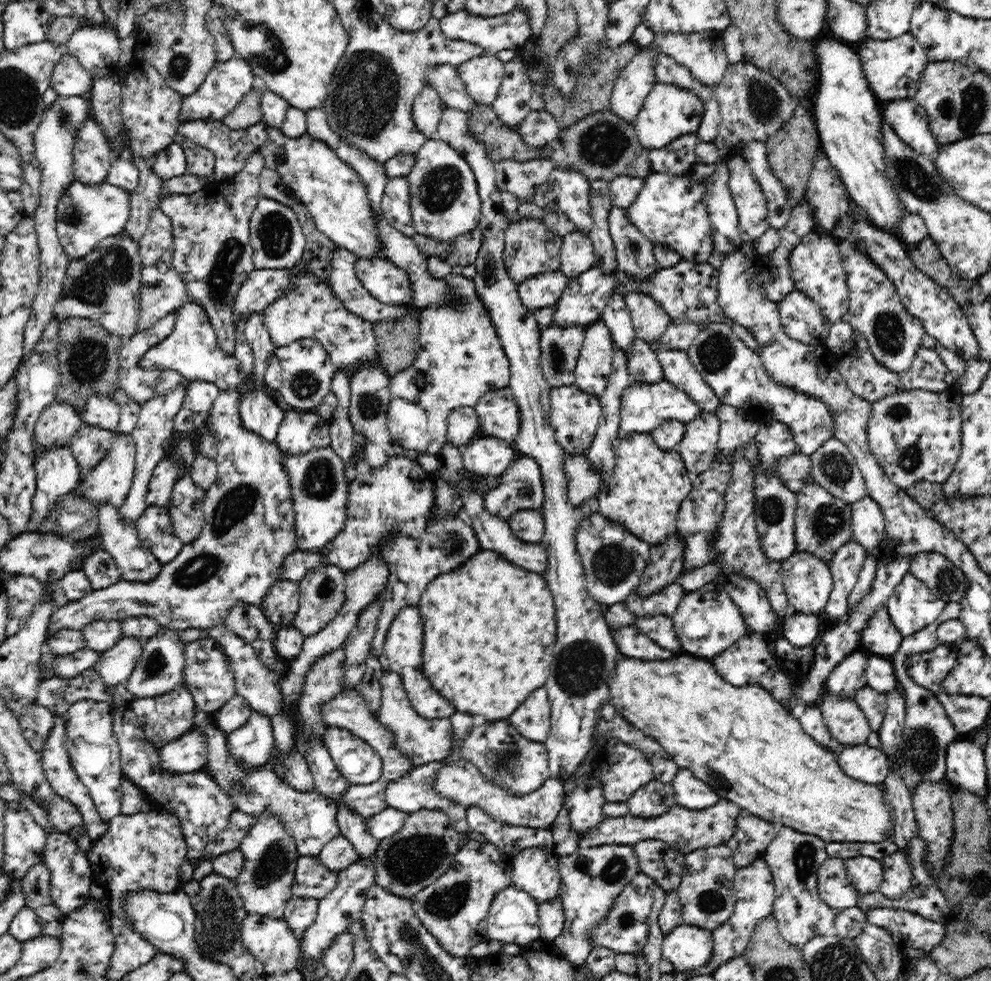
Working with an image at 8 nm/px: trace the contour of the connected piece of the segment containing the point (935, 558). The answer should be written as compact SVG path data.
M938 552L912 555L909 571L921 580L934 596L946 603L961 601L968 590L968 581L962 569Z

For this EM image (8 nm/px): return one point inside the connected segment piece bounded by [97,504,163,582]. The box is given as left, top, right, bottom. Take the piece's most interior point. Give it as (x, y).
(118, 537)

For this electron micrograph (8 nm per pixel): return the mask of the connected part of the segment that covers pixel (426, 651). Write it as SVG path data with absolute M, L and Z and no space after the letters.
M478 549L476 554L469 556L468 560L465 560L457 569L449 570L447 573L439 574L434 578L422 593L418 607L423 618L422 666L424 672L434 689L451 705L454 705L457 711L474 715L483 722L508 719L516 707L520 706L533 690L544 686L553 661L554 644L557 639L557 618L554 614L555 602L552 593L540 573L516 566L496 551Z

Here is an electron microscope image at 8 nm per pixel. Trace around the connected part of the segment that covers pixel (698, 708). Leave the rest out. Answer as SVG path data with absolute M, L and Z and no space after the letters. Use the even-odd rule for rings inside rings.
M681 653L666 660L638 660L637 658L628 658L627 656L618 655L618 660L614 672L610 674L609 680L609 702L615 706L617 712L623 716L628 723L642 730L642 733L652 737L656 742L662 745L670 757L679 768L686 768L692 771L692 774L710 785L710 788L718 794L720 798L734 802L741 808L743 813L753 814L771 823L780 823L789 826L802 834L812 834L825 842L860 842L860 843L880 843L893 837L894 832L894 815L892 807L885 799L885 785L866 784L856 779L848 777L842 772L841 766L838 765L836 755L818 744L805 730L796 715L788 712L784 708L784 702L778 701L765 688L752 684L752 686L732 686L726 682L717 670L711 659L698 658L689 654Z

